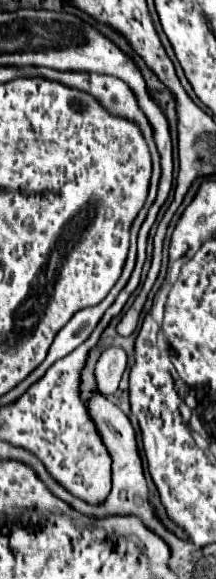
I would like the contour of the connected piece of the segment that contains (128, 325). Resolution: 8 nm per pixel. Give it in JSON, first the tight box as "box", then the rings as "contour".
{"box":[117,283,149,337],"contour":[[[149,283],[143,287],[143,291],[137,295],[135,303],[129,307],[129,311],[123,315],[121,323],[117,325],[117,331],[119,331],[119,335],[123,335],[123,337],[129,337],[129,335],[135,331],[135,327],[137,327],[137,323],[139,323],[141,309],[143,309],[143,303],[145,303],[145,297],[147,297],[147,291],[149,291]]]}

